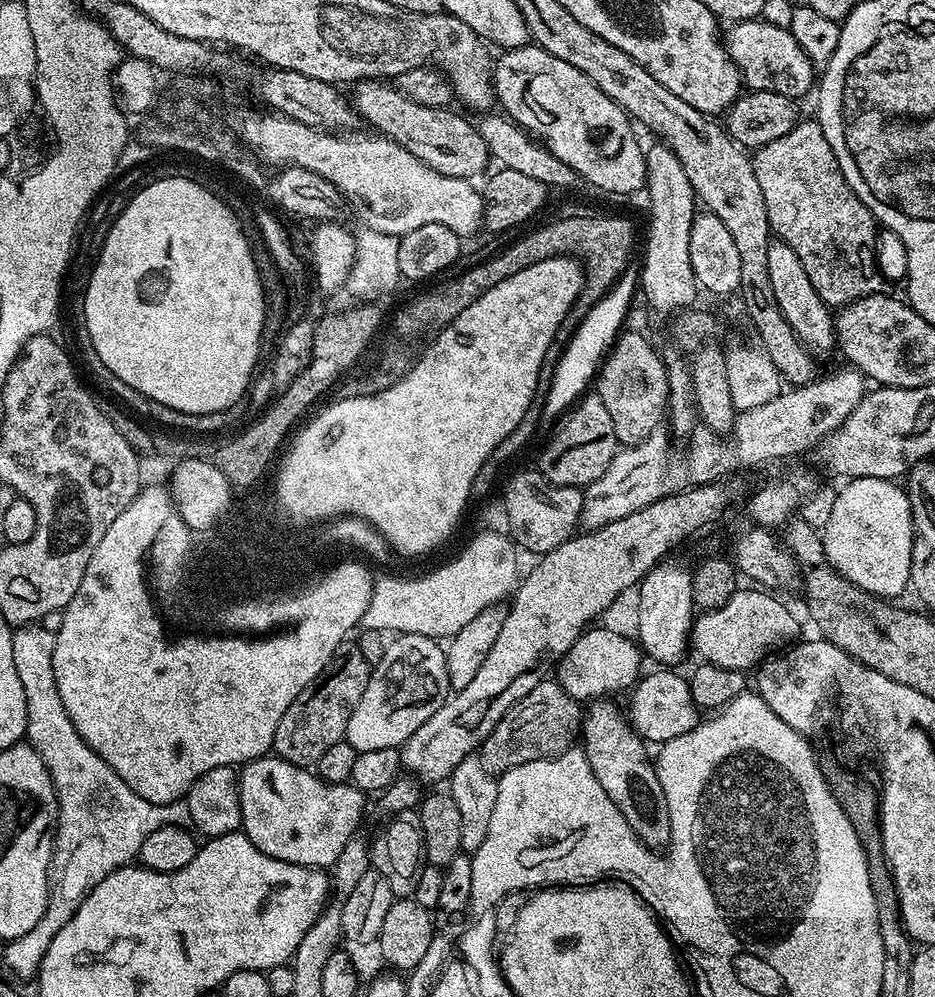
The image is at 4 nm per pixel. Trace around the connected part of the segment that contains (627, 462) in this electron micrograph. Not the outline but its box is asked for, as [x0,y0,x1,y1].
[579,426,689,529]

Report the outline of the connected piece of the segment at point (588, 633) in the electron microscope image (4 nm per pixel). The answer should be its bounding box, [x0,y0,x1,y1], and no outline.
[554,627,642,702]

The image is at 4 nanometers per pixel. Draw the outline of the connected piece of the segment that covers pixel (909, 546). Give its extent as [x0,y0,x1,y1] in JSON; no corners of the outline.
[821,477,915,600]

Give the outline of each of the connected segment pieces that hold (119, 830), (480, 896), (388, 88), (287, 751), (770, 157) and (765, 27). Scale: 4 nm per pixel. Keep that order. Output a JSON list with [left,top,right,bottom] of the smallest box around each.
[[3,626,188,980],[470,746,626,908],[350,78,490,180],[272,643,372,766],[752,119,885,310],[726,18,817,98]]

